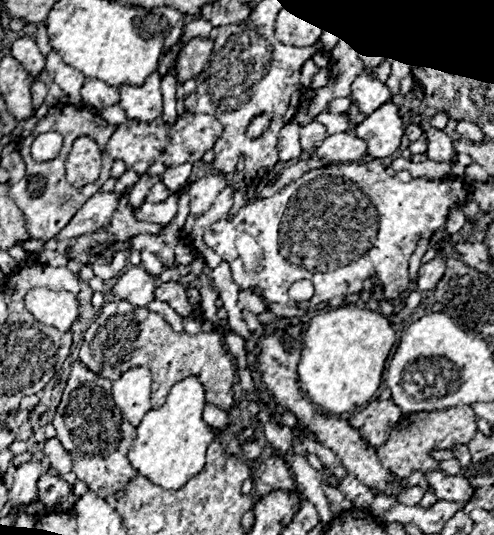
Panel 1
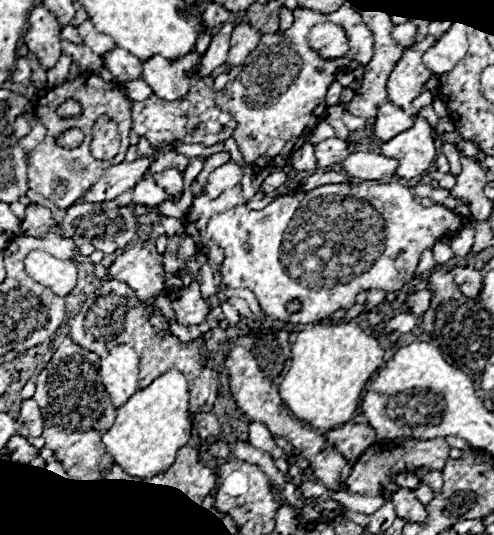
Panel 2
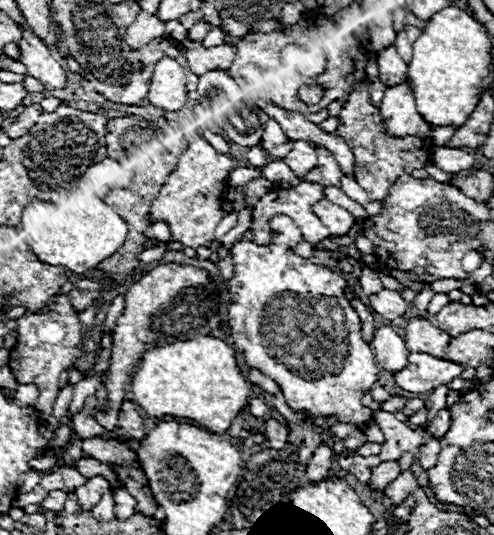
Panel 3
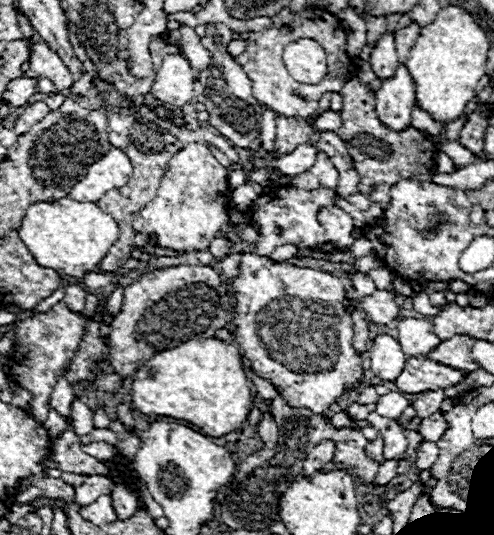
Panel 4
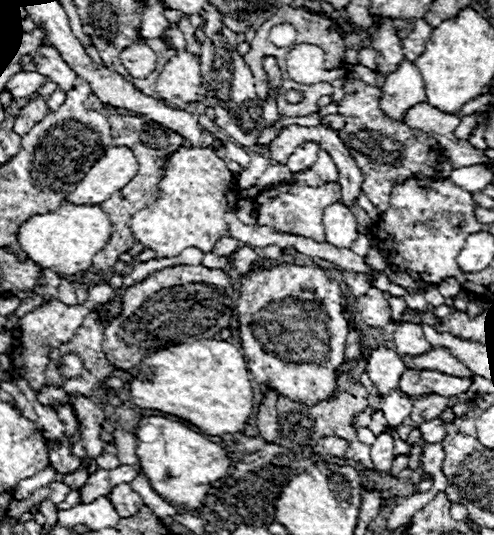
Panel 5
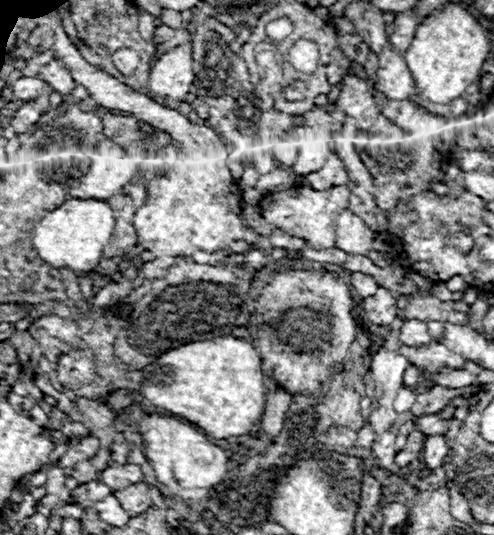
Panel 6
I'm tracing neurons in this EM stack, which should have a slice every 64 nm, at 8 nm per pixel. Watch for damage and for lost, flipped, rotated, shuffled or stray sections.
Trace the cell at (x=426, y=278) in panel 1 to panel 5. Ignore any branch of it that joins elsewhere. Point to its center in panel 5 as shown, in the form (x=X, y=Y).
(x=267, y=418)

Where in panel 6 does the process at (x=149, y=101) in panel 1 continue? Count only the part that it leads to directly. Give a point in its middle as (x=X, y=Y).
(x=395, y=80)

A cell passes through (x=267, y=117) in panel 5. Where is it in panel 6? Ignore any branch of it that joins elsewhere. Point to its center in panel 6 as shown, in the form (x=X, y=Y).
(x=269, y=60)

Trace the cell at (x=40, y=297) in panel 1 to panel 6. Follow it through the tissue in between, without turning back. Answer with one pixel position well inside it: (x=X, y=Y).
(x=174, y=75)

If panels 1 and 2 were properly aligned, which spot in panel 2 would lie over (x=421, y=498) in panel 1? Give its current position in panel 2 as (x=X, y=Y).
(x=386, y=525)

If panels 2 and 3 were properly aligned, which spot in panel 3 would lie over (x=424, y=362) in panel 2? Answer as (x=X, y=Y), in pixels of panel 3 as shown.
(x=226, y=470)

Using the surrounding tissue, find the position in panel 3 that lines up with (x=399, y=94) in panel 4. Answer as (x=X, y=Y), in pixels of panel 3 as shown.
(x=403, y=92)

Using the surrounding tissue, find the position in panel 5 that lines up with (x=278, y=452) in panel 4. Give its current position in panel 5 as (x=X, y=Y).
(x=279, y=452)

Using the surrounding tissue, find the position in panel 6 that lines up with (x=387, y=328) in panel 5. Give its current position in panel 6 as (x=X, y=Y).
(x=393, y=325)

